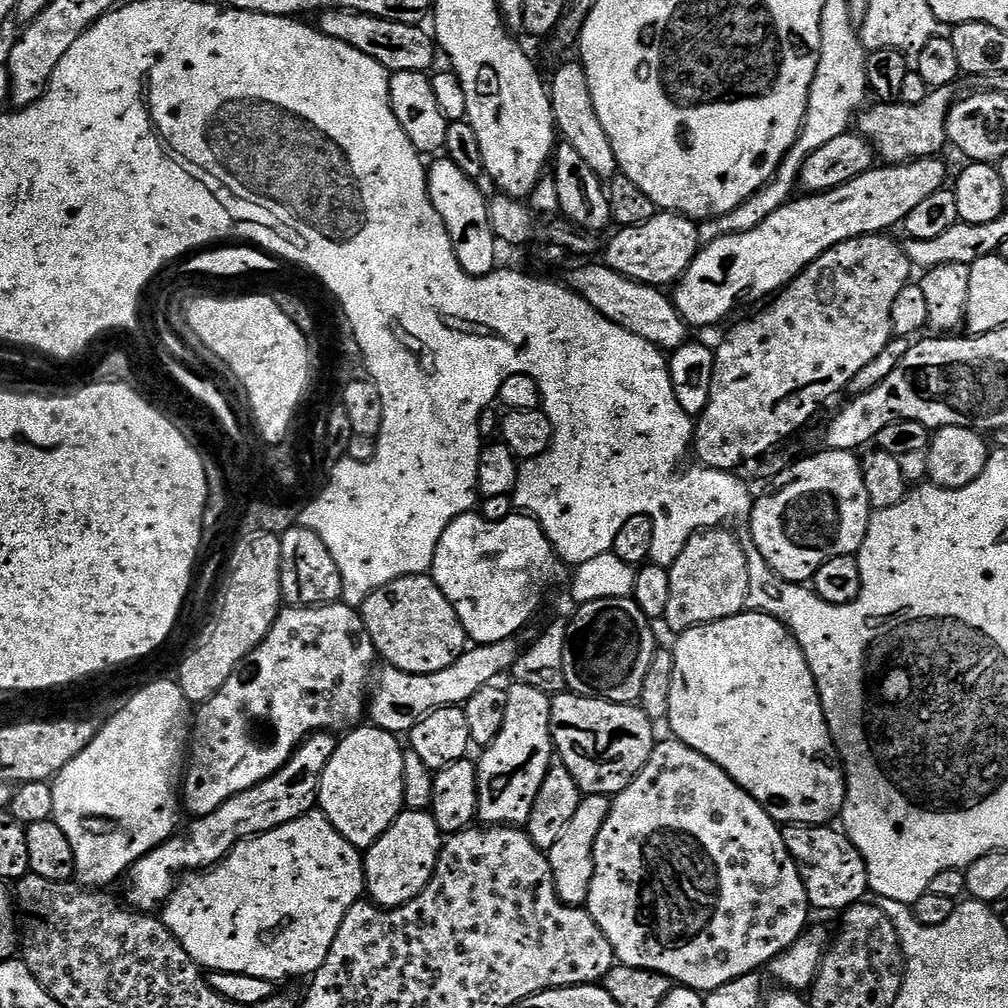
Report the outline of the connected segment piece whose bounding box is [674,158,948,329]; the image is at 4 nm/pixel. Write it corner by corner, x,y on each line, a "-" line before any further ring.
929,158
910,164
873,166
866,174
834,190
804,194
801,200
783,204
754,230
729,231
709,244
707,241
675,285
674,303
680,317
693,329
708,328
726,319
751,292
756,300
775,297
826,250
850,238
884,234
895,224
903,225
910,210
945,187
948,168
942,161

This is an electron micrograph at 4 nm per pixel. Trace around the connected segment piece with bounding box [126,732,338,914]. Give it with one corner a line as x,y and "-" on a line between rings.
312,733
297,746
296,753
273,776
222,802
218,810
193,819
185,836
173,835
152,852
146,853
127,873
127,903
138,912
159,913
176,889
178,878
214,868
228,857
230,850
240,840
261,836
263,832
286,826
286,822
294,822
294,818
302,818
307,812
313,811
320,799
320,779
330,758
334,758
337,743
333,733

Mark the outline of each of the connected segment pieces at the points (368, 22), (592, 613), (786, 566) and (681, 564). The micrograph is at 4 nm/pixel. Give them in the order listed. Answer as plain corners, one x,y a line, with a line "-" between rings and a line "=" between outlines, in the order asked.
326,10
319,13
318,27
322,34
338,42
346,42
346,46
354,46
354,50
362,50
366,58
374,58
374,62
387,68
389,73
422,72
428,74
437,67
438,45
429,33
427,36
423,32
425,29
419,24
394,22
386,18
346,10
=
629,597
602,598
601,601
586,602
575,609
572,620
567,621
566,654
562,658
566,666
567,691
578,696
589,696
615,704
636,704
642,694
642,681
646,670
650,670
650,658
654,658
658,647
652,633
653,621
649,620
=
823,451
798,461
793,468
788,466
777,472
770,480
773,492
757,495
752,505
750,543
758,549
762,558
766,558
771,568
791,584
807,585
816,571
830,562
830,558
856,556
868,539
868,519
874,509
866,490
862,460
856,457
859,455
855,451
=
727,527
709,528
706,532
696,532
684,544
682,554
668,569
670,578
670,603
666,605
663,618
665,625
673,628
673,633
679,634
690,630
694,626
702,626
710,622
718,622
722,618
736,616
748,608
748,587
750,574
748,573
748,559
744,553
744,544
735,536
735,531

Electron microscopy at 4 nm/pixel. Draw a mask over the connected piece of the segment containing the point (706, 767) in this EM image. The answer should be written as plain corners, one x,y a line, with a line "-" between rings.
667,739
657,743
646,766
632,779
630,786
626,786
626,790
622,790
611,801
606,822
602,830
598,830
598,838
594,842
594,878
590,882
586,907
594,922
598,922
602,934
610,938
610,946
619,963
642,970
654,970
677,985
707,994
717,992
738,978
753,975
760,970
756,968
763,964
764,967
771,965
776,957
781,956
798,937
804,935
810,924
810,905
806,886
798,874
798,866
794,858
790,858
790,850
786,850
781,825
772,820
764,807
750,798
746,790
742,790
742,786
733,782
717,764
710,762
710,758
698,754
681,740

